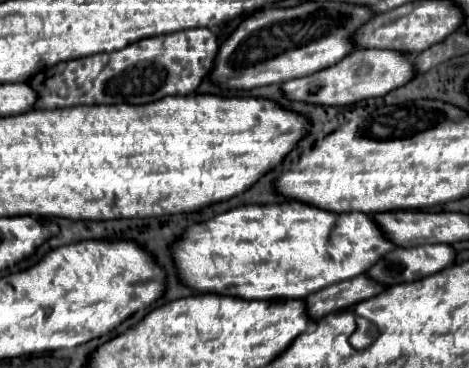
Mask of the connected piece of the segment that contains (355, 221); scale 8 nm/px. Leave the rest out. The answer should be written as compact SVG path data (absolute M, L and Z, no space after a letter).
M285 201L269 205L241 205L205 223L191 225L173 245L173 257L181 279L185 279L183 283L201 293L235 295L241 299L305 299L309 293L325 289L325 285L335 285L337 281L347 281L349 277L367 273L393 249L397 249L397 245L385 237L383 229L373 219L373 213L333 213L309 203Z

